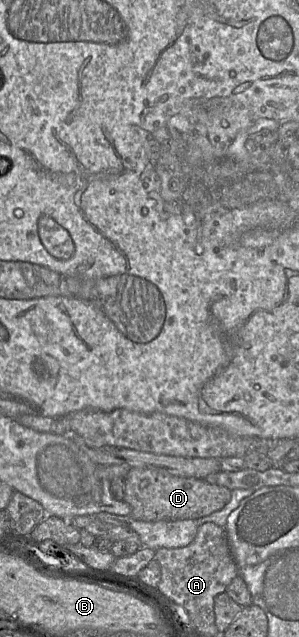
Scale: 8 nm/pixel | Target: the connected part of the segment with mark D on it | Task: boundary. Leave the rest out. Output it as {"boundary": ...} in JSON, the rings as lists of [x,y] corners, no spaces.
{"boundary":[[[132,467],[125,477],[124,501],[131,507],[130,516],[141,521],[199,519],[222,509],[231,499],[231,490],[205,479],[181,477],[160,468]]]}

